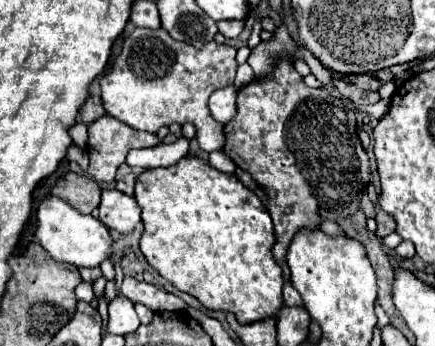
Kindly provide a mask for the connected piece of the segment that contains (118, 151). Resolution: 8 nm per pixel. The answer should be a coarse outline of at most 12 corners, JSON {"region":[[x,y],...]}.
{"region":[[106,114],[88,126],[88,172],[114,182],[132,148],[156,134],[136,132]]}

